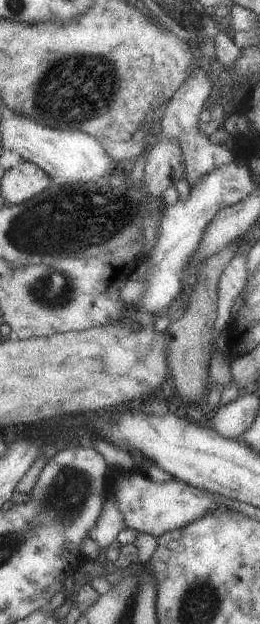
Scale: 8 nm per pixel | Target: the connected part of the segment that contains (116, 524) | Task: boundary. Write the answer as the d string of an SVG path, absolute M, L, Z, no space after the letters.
M108 495L102 504L96 525L92 527L92 531L88 531L88 537L102 550L116 540L116 535L122 529L125 529L124 523L122 523L122 517L116 509L114 497Z

